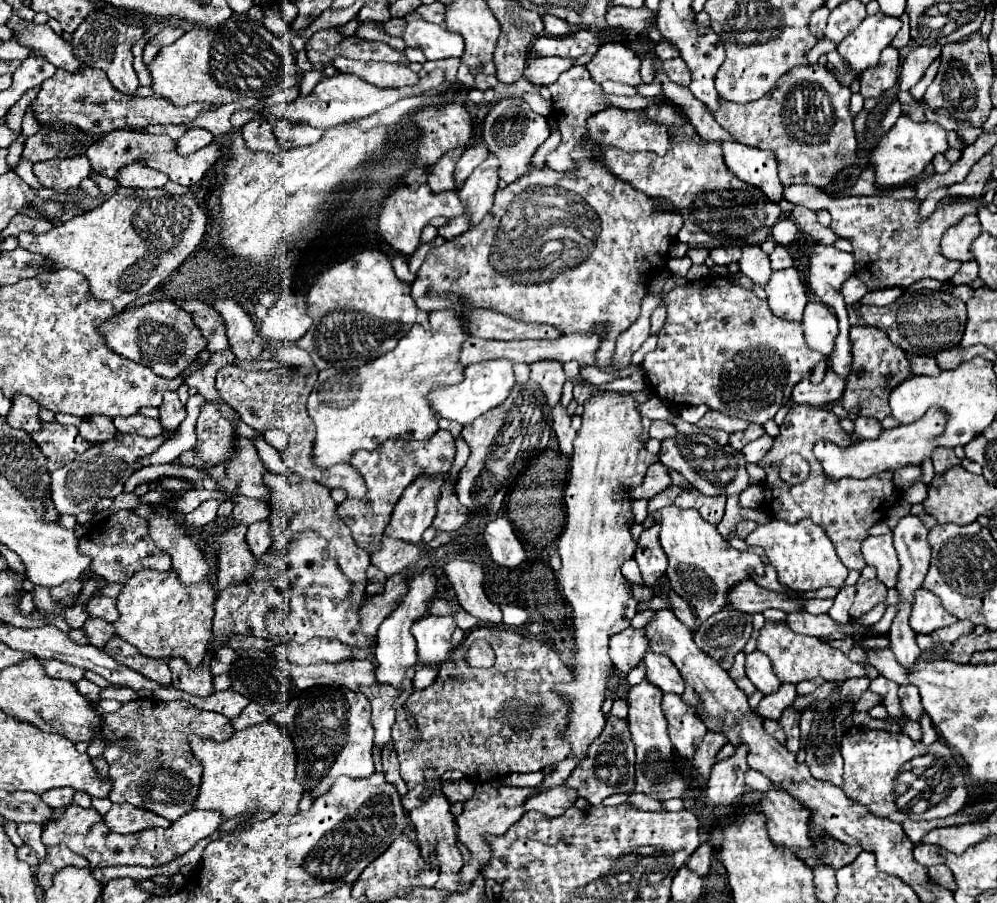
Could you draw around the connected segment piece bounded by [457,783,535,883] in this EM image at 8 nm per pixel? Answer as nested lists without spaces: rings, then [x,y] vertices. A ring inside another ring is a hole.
[[[481,783],[475,787],[475,795],[463,803],[463,813],[457,817],[457,839],[469,849],[471,859],[461,867],[459,881],[461,883],[473,883],[477,875],[481,875],[481,867],[491,859],[491,845],[487,843],[487,833],[497,835],[505,833],[515,821],[523,815],[523,801],[533,795],[535,789],[519,789],[519,787],[493,787],[489,783]]]

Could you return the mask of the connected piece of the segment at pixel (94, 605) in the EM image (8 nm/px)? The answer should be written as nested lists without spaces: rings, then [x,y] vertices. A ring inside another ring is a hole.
[[[93,597],[89,603],[87,603],[87,607],[85,607],[85,611],[87,611],[87,615],[91,617],[91,619],[103,619],[103,621],[107,621],[107,623],[113,623],[113,621],[117,621],[117,617],[119,617],[119,613],[117,613],[117,607],[115,607],[115,599],[111,599],[111,597]]]

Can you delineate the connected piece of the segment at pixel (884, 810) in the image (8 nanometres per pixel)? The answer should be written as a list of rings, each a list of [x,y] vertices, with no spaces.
[[[851,727],[843,735],[843,741],[841,741],[841,755],[845,759],[843,781],[845,781],[845,793],[847,793],[847,797],[851,797],[855,803],[867,807],[871,815],[885,817],[885,819],[891,819],[895,823],[903,823],[905,819],[913,819],[913,821],[937,819],[937,817],[947,817],[949,813],[953,815],[953,813],[961,811],[961,807],[963,807],[963,803],[967,799],[965,797],[965,785],[951,785],[951,791],[955,789],[957,795],[941,797],[941,799],[937,799],[939,803],[935,803],[935,799],[929,801],[931,809],[925,809],[919,815],[913,813],[913,811],[909,811],[909,809],[899,809],[897,807],[894,787],[901,767],[905,765],[905,761],[911,761],[913,757],[927,755],[927,753],[931,753],[935,757],[947,757],[947,759],[951,759],[949,747],[945,743],[941,743],[941,741],[935,741],[933,745],[923,745],[921,741],[919,743],[911,741],[905,733],[891,733],[891,731],[885,731],[885,729],[863,731],[863,729]]]

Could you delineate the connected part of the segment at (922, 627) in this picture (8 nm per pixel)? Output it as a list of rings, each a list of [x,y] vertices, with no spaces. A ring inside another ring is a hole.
[[[919,587],[919,591],[915,591],[915,603],[913,603],[913,611],[911,611],[913,631],[933,633],[941,627],[955,623],[955,621],[957,619],[953,615],[943,611],[941,599],[935,593],[927,591],[925,587]]]

